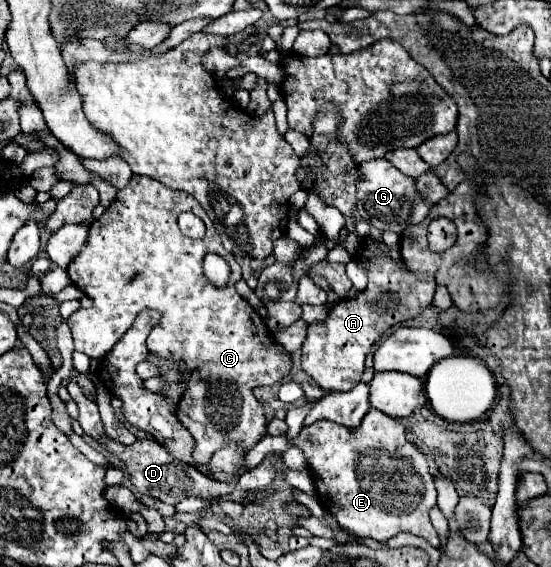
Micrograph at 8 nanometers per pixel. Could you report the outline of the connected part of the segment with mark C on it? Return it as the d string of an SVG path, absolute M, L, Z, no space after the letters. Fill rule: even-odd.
M133 176L127 188L123 188L117 194L115 202L103 212L103 216L89 226L89 240L81 248L79 256L69 264L67 272L71 282L93 300L91 308L81 308L67 318L77 352L83 352L91 358L101 360L123 338L123 334L131 328L135 316L141 310L155 308L163 312L161 324L155 326L155 330L147 338L147 350L151 354L157 354L163 360L173 362L177 370L187 374L187 384L177 404L177 418L181 418L181 424L191 432L191 436L197 442L195 458L199 458L201 462L207 462L215 450L225 446L225 442L241 442L241 446L245 446L245 452L249 452L249 446L255 446L255 442L265 434L265 428L267 428L263 410L227 410L231 406L245 408L245 404L239 404L237 398L235 398L235 404L227 402L227 396L229 396L227 382L247 390L253 390L255 386L271 386L289 376L291 358L287 354L277 352L277 344L271 340L271 334L263 318L245 298L237 294L235 282L241 278L241 266L237 264L235 256L223 248L213 222L209 220L207 212L195 202L191 194L171 190L163 186L161 182L151 180L147 176ZM181 212L193 212L205 222L207 232L203 238L193 240L181 234L177 226L177 218ZM207 250L223 256L231 268L229 282L223 288L213 286L205 278L203 256L207 254ZM211 380L217 380L225 388L201 388L201 384L211 386L209 384Z

